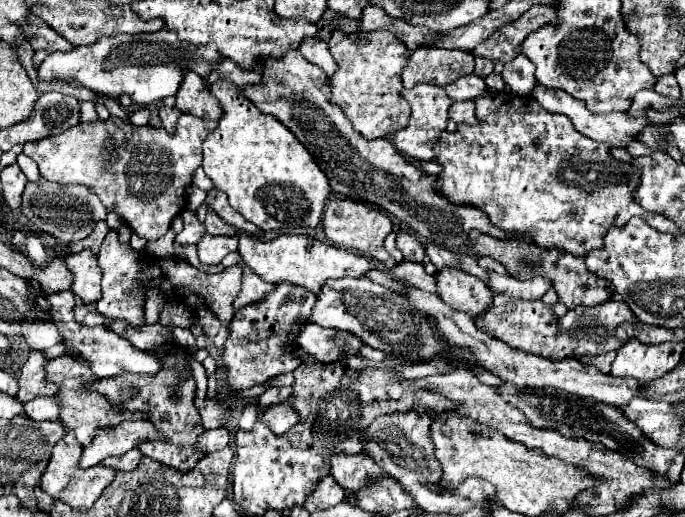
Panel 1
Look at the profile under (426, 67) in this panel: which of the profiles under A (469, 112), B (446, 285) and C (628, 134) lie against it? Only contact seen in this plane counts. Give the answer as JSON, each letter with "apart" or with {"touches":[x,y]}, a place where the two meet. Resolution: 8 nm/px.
{"A":"apart","B":"apart","C":"apart"}

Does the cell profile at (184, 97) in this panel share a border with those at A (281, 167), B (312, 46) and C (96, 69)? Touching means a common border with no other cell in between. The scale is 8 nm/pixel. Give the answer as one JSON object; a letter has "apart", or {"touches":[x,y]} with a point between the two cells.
{"A":{"touches":[216,101]},"B":"apart","C":{"touches":[183,78]}}

